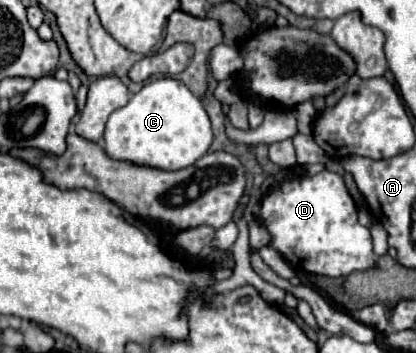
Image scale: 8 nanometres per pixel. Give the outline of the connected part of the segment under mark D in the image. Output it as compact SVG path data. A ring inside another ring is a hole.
M321 171L315 177L301 177L281 183L273 193L263 195L261 201L261 223L271 233L271 247L279 251L293 267L303 267L309 273L319 273L327 277L345 277L359 269L369 269L375 265L375 253L371 247L371 233L357 221L355 203L345 187L341 175L331 171Z

